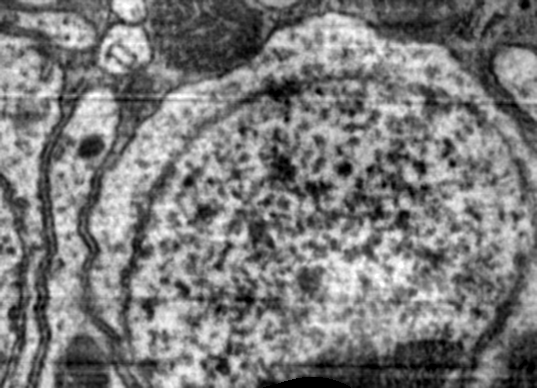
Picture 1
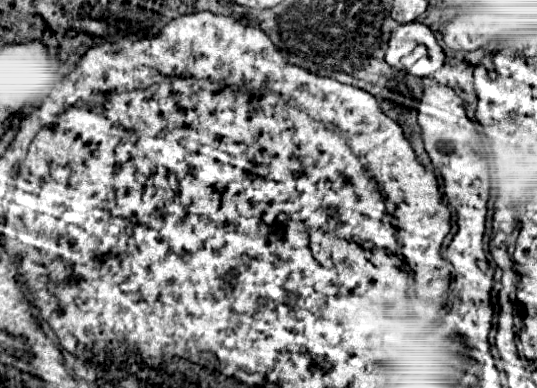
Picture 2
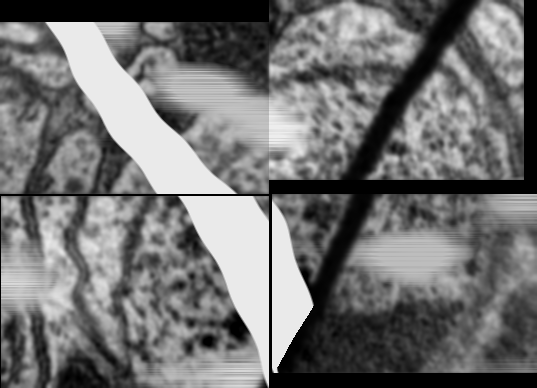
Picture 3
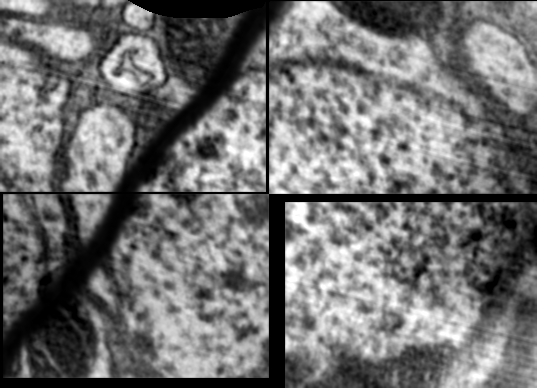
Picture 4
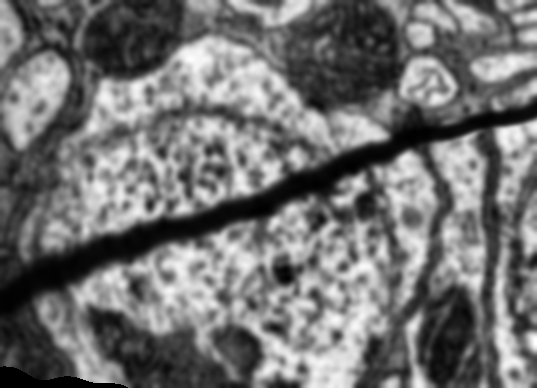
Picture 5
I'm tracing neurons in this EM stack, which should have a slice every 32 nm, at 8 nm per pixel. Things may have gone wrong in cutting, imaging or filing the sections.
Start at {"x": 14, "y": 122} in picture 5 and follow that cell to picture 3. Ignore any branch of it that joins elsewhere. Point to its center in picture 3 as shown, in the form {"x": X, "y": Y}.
{"x": 501, "y": 36}

